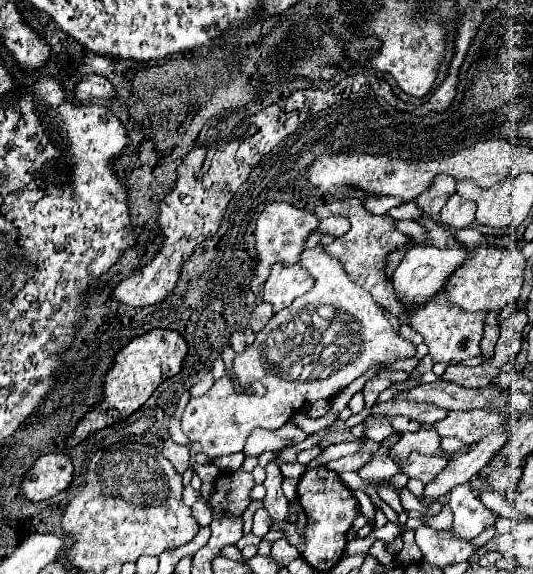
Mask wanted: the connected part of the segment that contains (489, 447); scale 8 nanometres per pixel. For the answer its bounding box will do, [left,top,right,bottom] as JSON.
[424,433,508,513]

